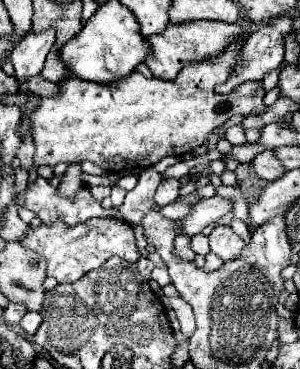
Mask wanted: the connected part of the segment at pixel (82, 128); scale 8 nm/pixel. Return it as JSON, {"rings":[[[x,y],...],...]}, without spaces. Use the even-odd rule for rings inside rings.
{"rings":[[[243,38],[239,42],[231,42],[223,54],[217,54],[211,60],[187,64],[175,80],[159,80],[159,78],[145,78],[141,72],[131,72],[127,78],[111,84],[101,86],[99,82],[87,82],[75,76],[65,78],[59,88],[61,94],[55,98],[41,98],[37,110],[33,110],[27,118],[21,120],[19,134],[25,136],[25,130],[31,130],[35,140],[35,166],[55,166],[59,162],[83,162],[89,160],[101,166],[105,172],[123,172],[131,168],[149,168],[165,156],[183,156],[193,152],[201,146],[209,132],[217,126],[225,124],[231,116],[259,116],[265,112],[263,96],[265,88],[263,82],[245,82],[237,86],[231,94],[215,94],[215,86],[227,82],[227,74],[231,74],[231,66],[235,66],[235,54],[239,54],[239,46],[243,46]]]}

